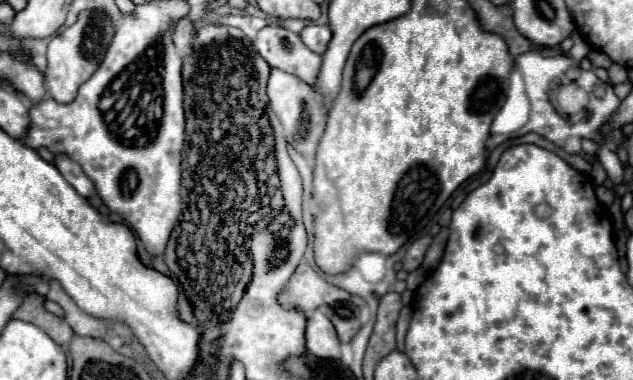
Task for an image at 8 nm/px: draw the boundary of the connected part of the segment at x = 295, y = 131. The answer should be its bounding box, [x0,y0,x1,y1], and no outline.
[267,69,327,155]

